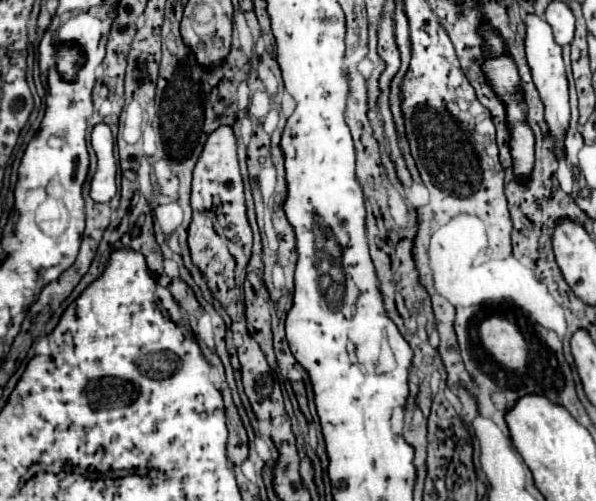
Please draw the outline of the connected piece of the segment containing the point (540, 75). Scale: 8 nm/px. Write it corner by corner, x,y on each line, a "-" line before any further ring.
525,16
525,26
527,26
527,40
525,40
527,62
533,74
533,82
545,104
545,122
555,142
555,150
553,150
555,158
561,160
565,158
565,134
569,128
569,94
567,94
567,76
565,76
565,66
561,58
561,46
553,40
553,32
543,18

